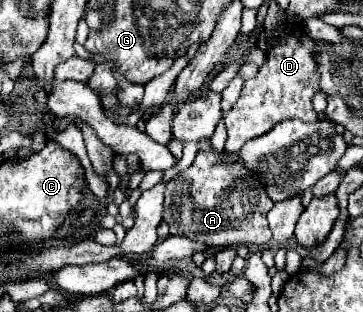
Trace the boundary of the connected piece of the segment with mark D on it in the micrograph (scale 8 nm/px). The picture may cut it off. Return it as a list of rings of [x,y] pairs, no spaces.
[[[309,32],[289,34],[285,40],[279,40],[267,52],[267,58],[259,72],[245,80],[239,100],[225,116],[227,126],[227,142],[225,150],[235,152],[243,146],[243,142],[269,132],[277,122],[299,118],[303,122],[317,120],[317,112],[313,110],[313,96],[321,90],[319,88],[319,74],[317,74],[317,44],[319,40],[311,38]]]

